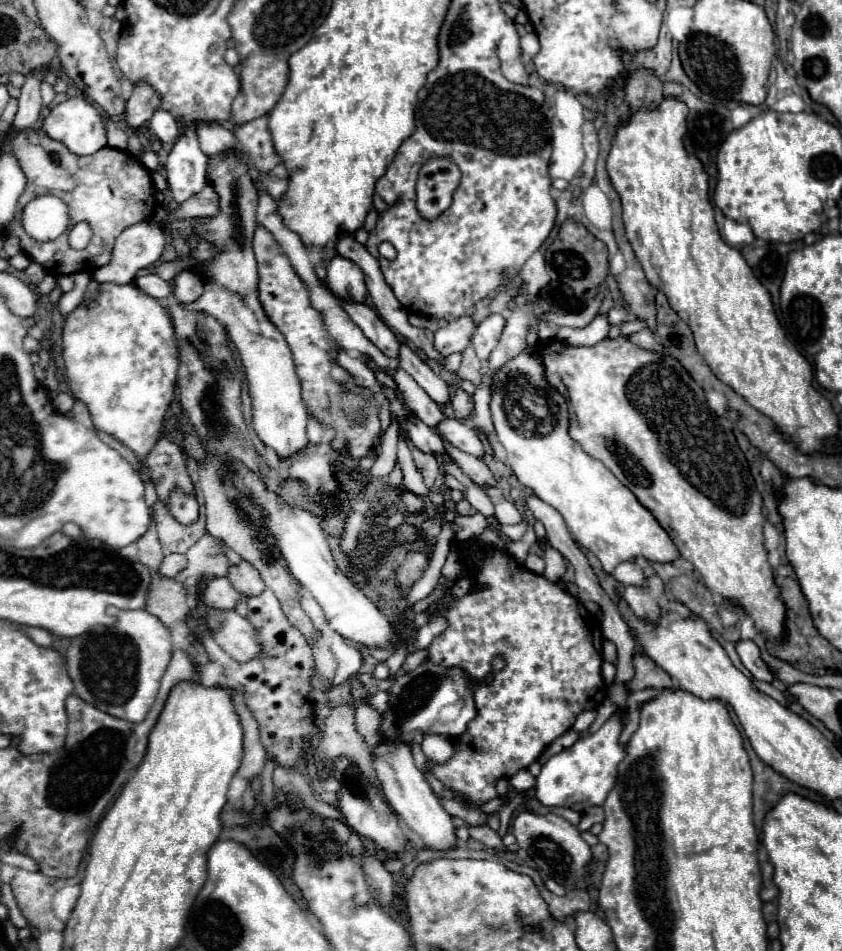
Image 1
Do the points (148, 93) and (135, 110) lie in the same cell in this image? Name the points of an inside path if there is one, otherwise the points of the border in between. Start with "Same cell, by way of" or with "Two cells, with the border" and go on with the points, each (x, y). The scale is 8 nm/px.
Same cell, by way of (137, 101)

